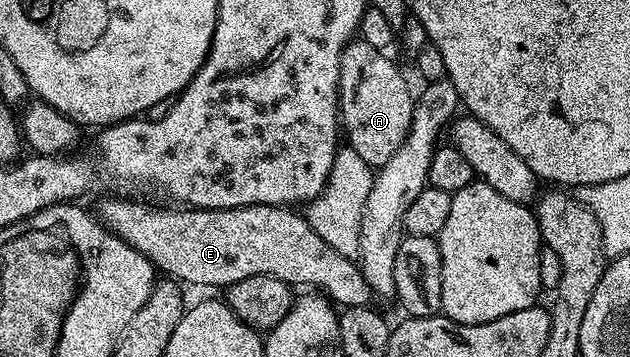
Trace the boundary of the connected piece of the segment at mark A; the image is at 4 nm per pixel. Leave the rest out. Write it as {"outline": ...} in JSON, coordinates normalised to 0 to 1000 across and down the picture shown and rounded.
{"outline":[[[568,104],[541,148],[538,185],[538,319],[549,409],[565,423],[575,451],[600,473],[624,440],[652,359],[659,277],[643,213],[619,165],[619,151],[592,137]]]}

